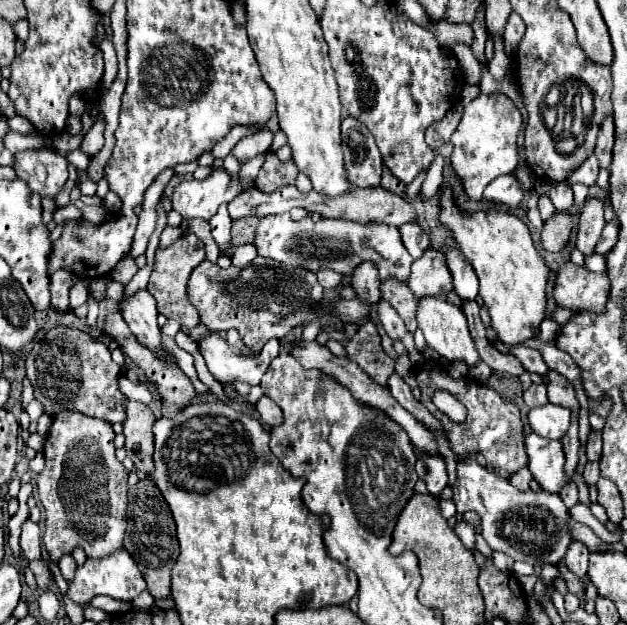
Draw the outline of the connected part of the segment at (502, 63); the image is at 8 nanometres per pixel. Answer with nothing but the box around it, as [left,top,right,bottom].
[488,35,510,81]

